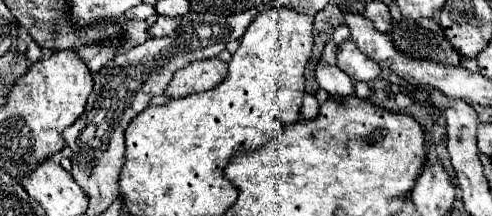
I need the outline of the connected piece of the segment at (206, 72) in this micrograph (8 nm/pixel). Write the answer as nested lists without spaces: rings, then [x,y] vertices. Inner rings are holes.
[[[220,58],[192,62],[190,66],[184,66],[182,70],[178,70],[178,74],[174,74],[164,94],[176,100],[182,96],[190,96],[194,92],[212,90],[226,78],[226,72],[228,72],[228,64],[224,64]]]

